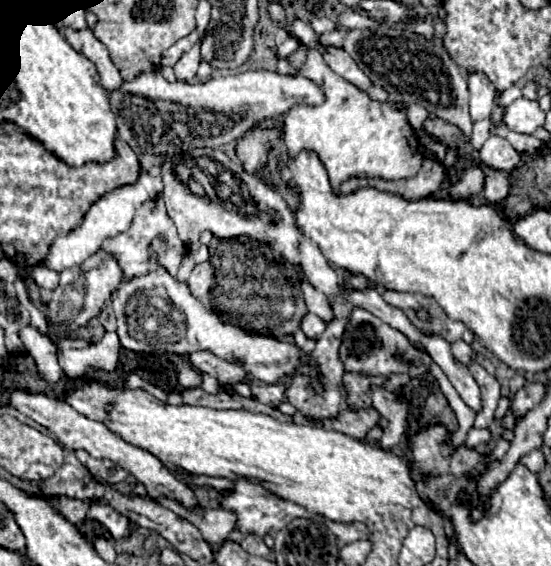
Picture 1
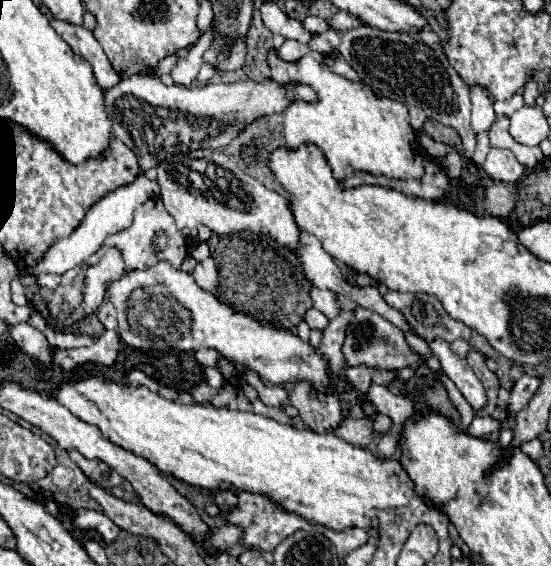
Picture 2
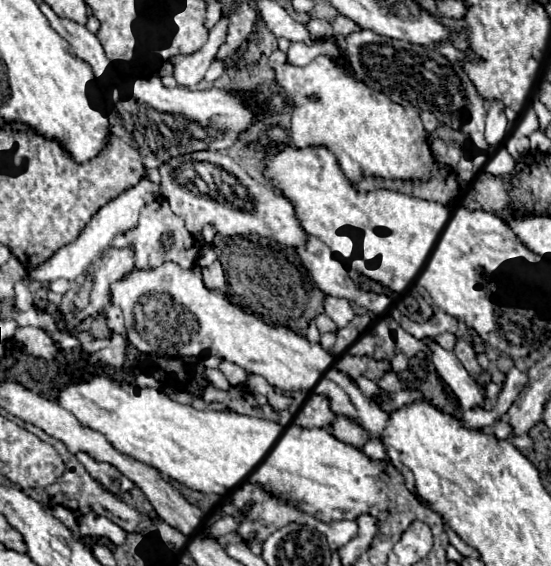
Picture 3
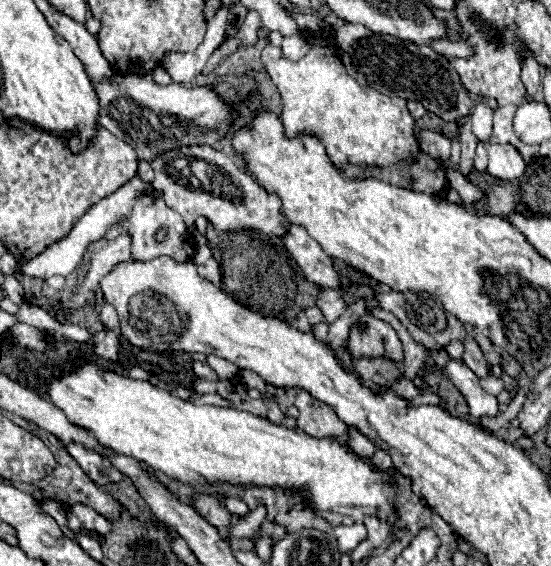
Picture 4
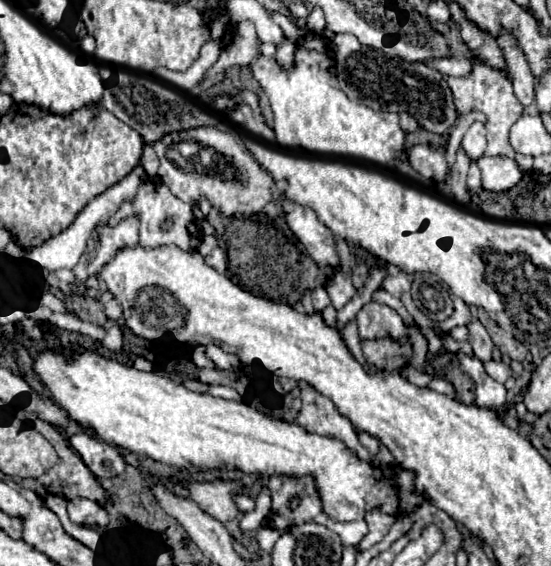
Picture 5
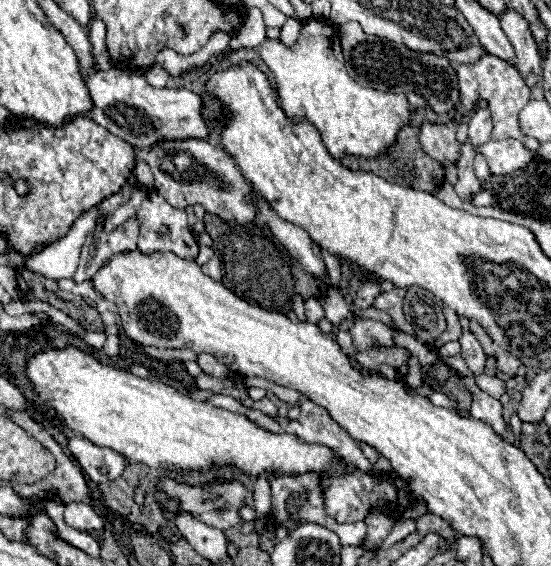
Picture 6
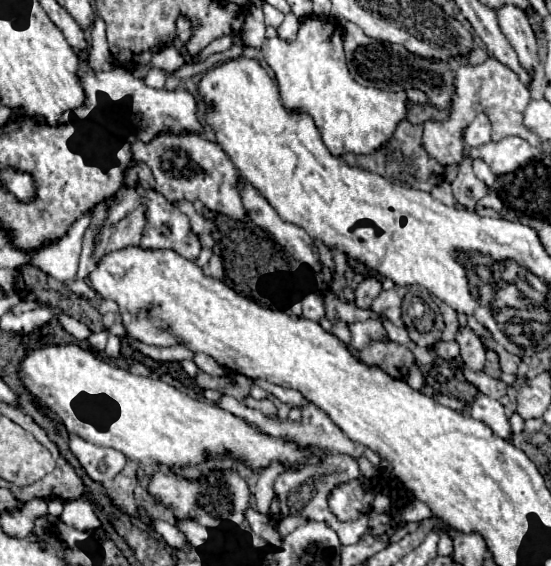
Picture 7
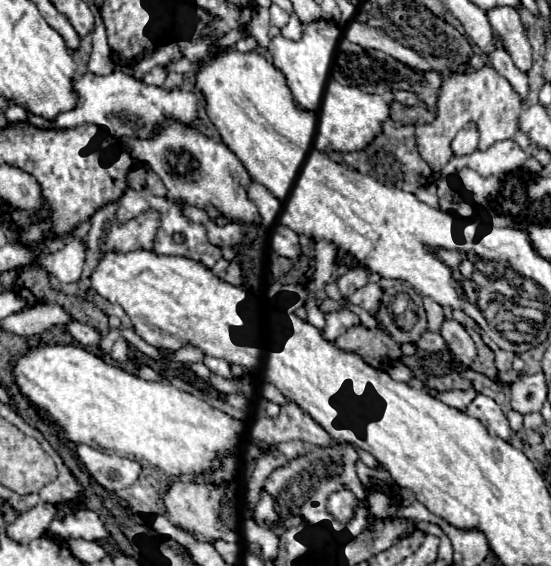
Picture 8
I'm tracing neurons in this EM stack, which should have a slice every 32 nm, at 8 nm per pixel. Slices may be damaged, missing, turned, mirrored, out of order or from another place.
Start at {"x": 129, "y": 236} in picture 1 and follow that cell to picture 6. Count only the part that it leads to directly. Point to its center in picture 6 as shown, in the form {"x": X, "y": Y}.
{"x": 165, "y": 229}

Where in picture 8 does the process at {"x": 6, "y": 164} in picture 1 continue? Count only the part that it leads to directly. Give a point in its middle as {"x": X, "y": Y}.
{"x": 80, "y": 168}

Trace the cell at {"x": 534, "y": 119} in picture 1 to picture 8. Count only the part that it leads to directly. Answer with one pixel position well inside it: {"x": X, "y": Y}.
{"x": 544, "y": 132}

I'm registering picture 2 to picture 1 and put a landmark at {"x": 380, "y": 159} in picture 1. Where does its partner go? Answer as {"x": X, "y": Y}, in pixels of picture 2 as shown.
{"x": 384, "y": 161}

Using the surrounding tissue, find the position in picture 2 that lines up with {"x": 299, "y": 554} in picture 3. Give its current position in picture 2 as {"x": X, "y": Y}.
{"x": 308, "y": 560}

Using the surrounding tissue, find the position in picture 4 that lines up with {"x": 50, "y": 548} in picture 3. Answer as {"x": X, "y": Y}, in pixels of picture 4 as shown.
{"x": 40, "y": 542}

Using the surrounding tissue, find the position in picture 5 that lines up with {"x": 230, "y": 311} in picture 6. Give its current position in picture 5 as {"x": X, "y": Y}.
{"x": 234, "y": 301}

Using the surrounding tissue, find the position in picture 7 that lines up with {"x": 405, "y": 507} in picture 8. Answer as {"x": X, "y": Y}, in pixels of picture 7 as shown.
{"x": 407, "y": 506}

